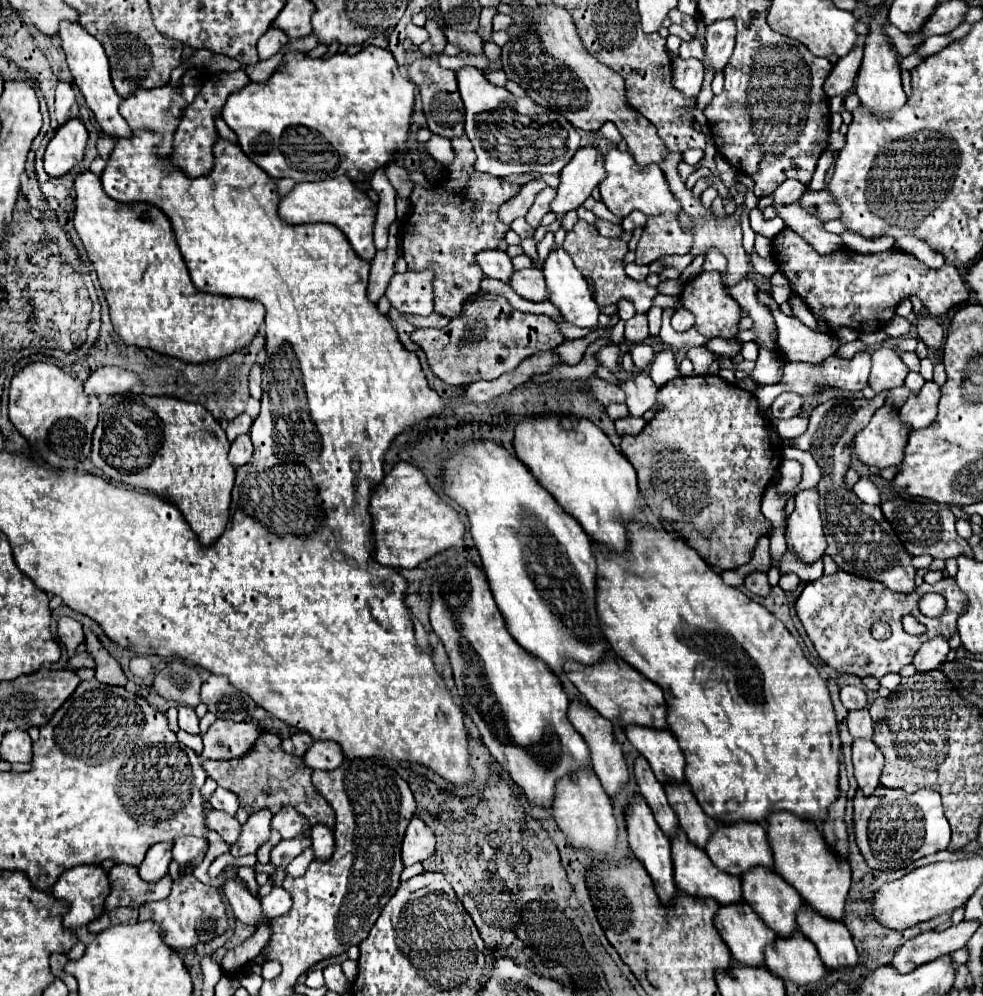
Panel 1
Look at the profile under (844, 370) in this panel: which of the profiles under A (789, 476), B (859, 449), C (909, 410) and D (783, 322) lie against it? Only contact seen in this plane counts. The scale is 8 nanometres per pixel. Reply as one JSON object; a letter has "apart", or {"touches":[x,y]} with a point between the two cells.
{"A":"apart","B":"apart","C":"apart","D":{"touches":[809,362]}}

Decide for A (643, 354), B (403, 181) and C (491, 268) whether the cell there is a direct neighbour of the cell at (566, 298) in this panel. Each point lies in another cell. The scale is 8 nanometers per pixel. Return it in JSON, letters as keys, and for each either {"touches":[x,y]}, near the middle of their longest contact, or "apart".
{"A":"apart","B":"apart","C":"apart"}

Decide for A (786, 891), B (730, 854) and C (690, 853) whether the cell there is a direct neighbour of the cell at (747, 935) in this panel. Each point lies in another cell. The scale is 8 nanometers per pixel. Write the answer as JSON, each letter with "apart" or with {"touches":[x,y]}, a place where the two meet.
{"A":{"touches":[759,918]},"B":"apart","C":{"touches":[732,904]}}

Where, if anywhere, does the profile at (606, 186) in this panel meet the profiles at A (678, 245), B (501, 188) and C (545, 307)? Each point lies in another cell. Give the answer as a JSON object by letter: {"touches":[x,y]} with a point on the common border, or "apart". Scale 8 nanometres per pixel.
{"A":{"touches":[664,213]},"B":"apart","C":"apart"}

